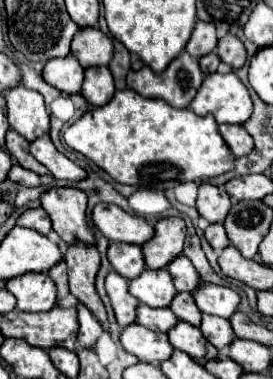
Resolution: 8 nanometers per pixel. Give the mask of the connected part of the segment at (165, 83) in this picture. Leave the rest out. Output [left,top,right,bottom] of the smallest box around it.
[128,52,204,108]

